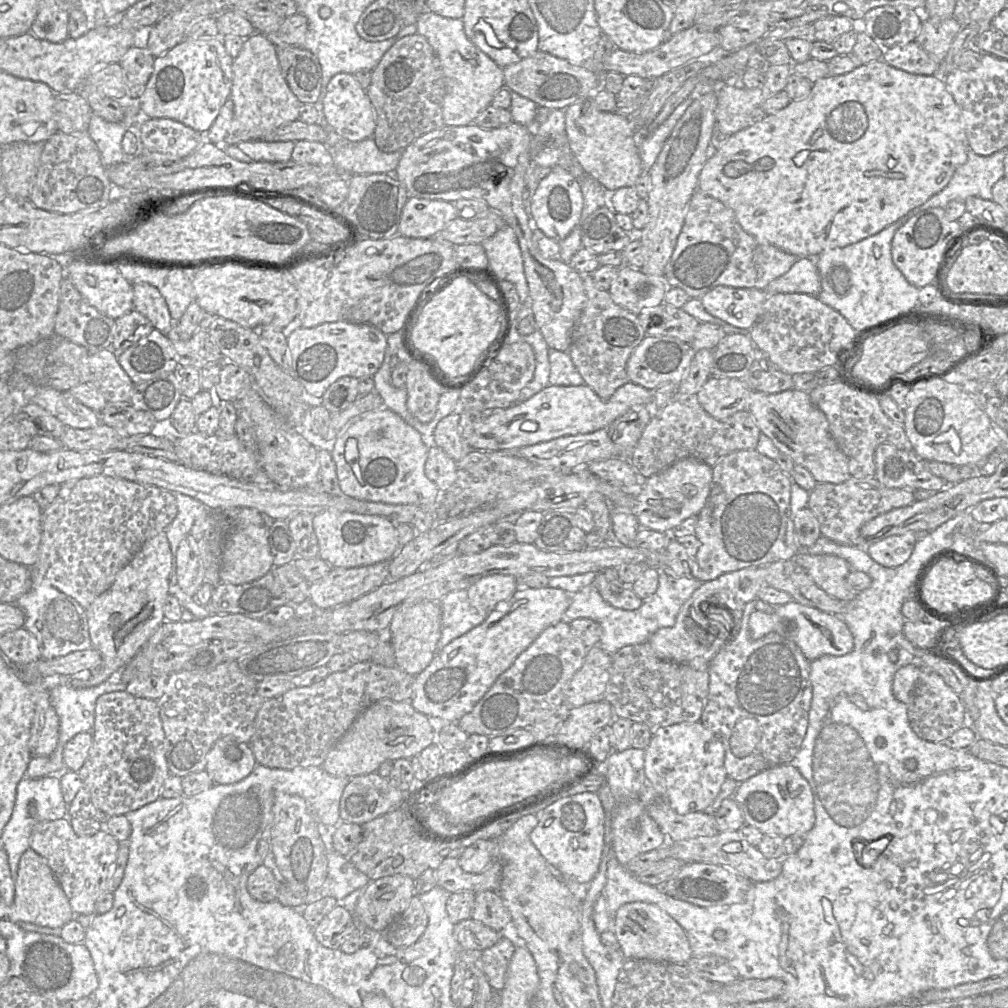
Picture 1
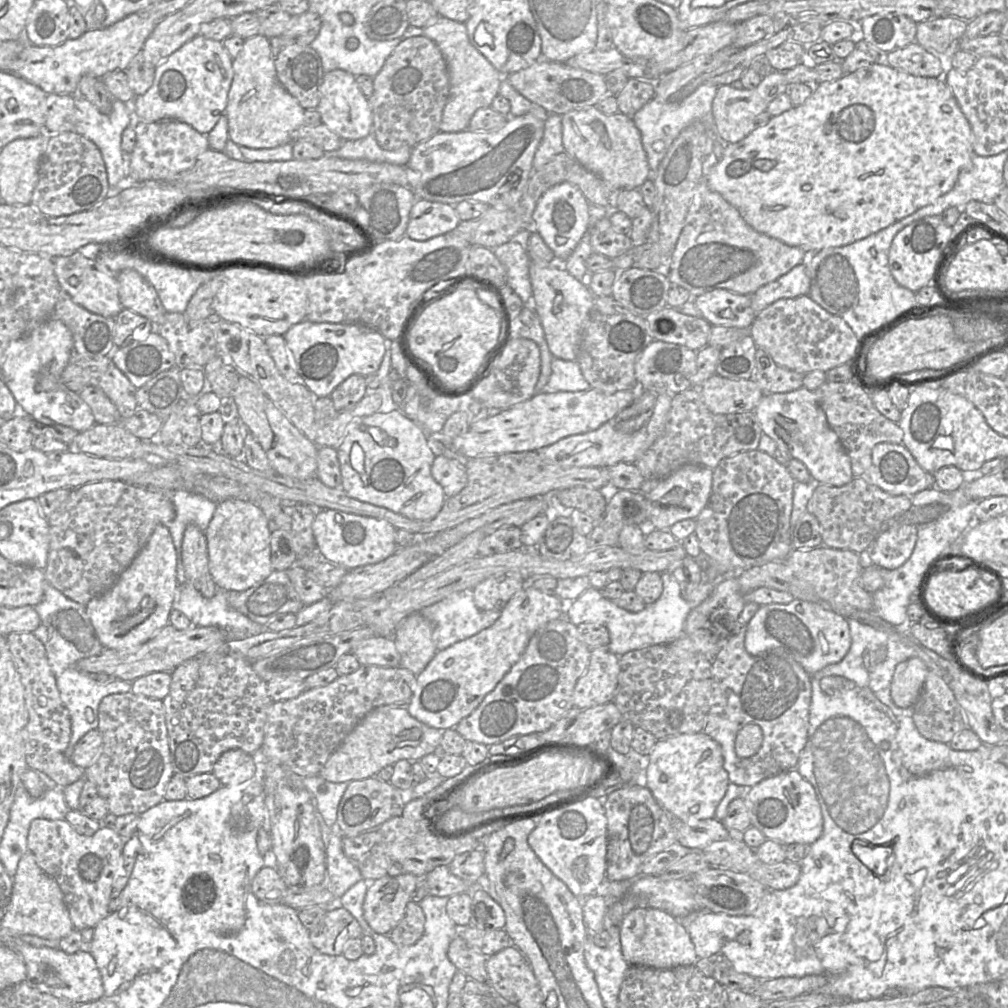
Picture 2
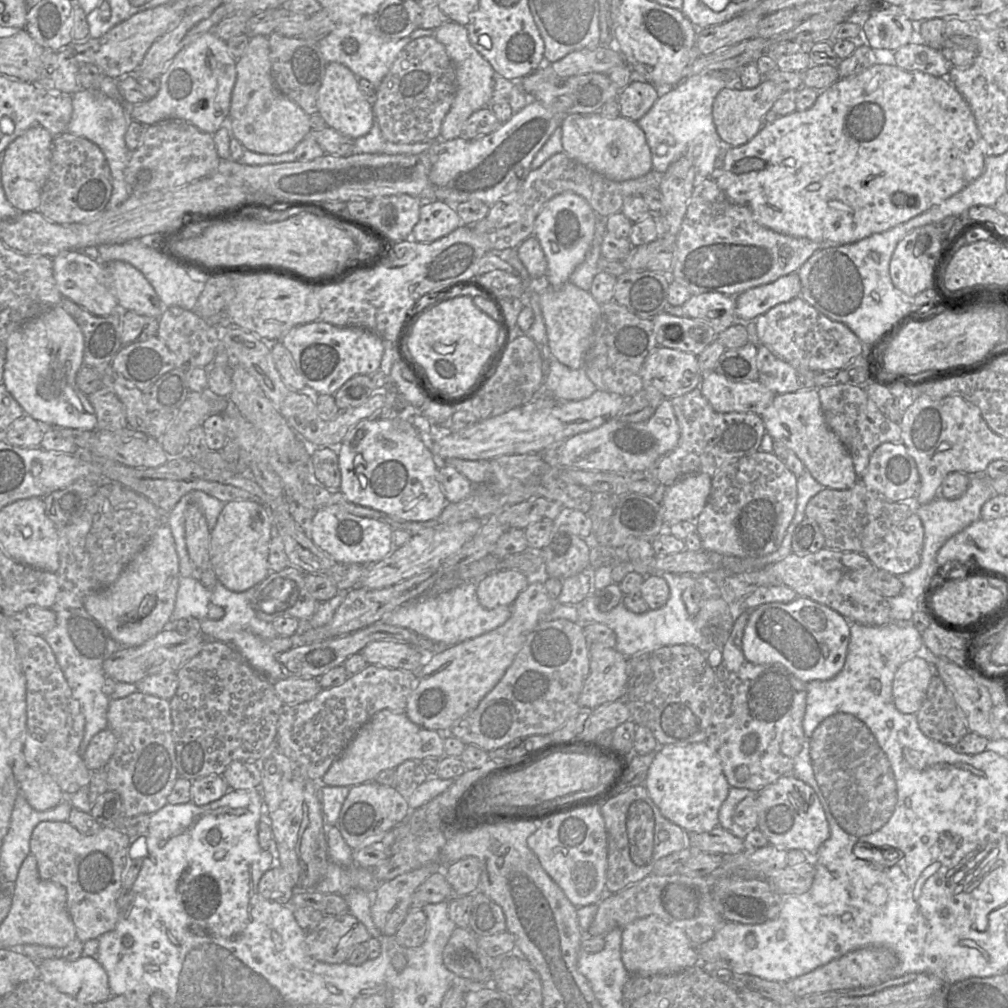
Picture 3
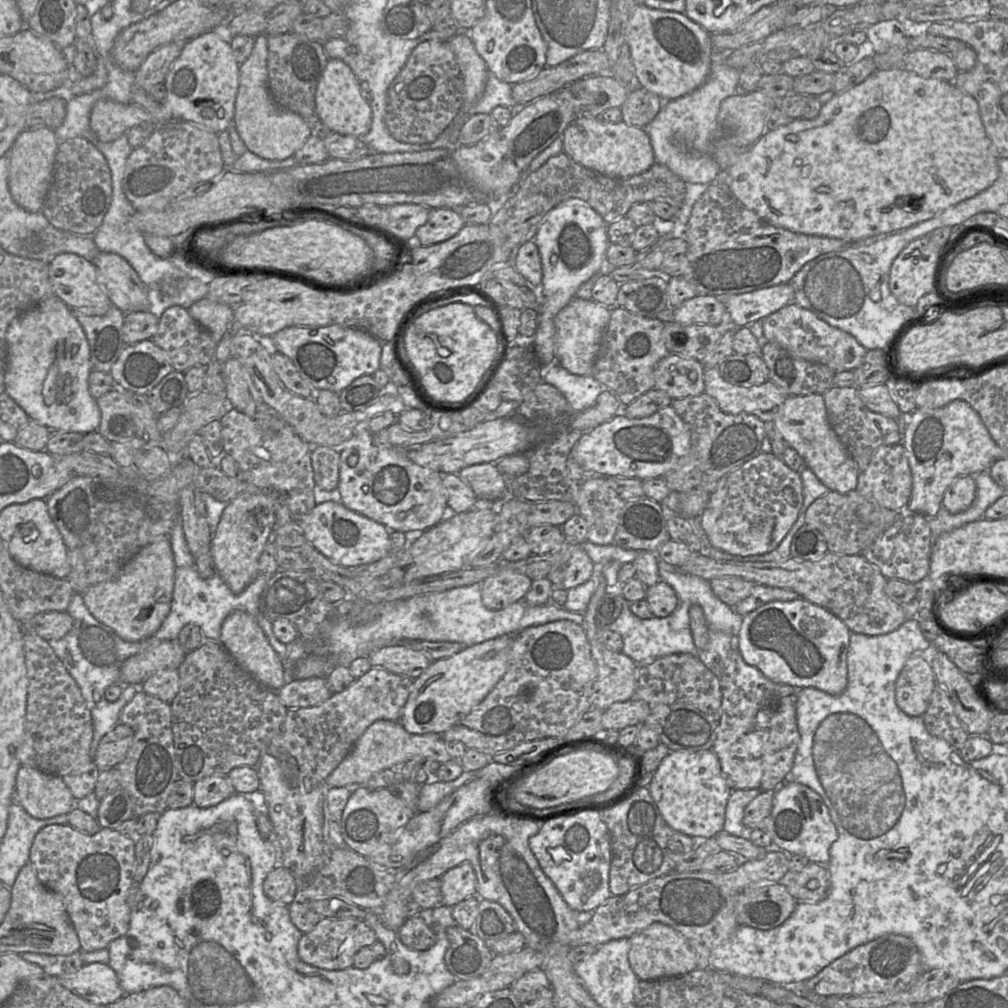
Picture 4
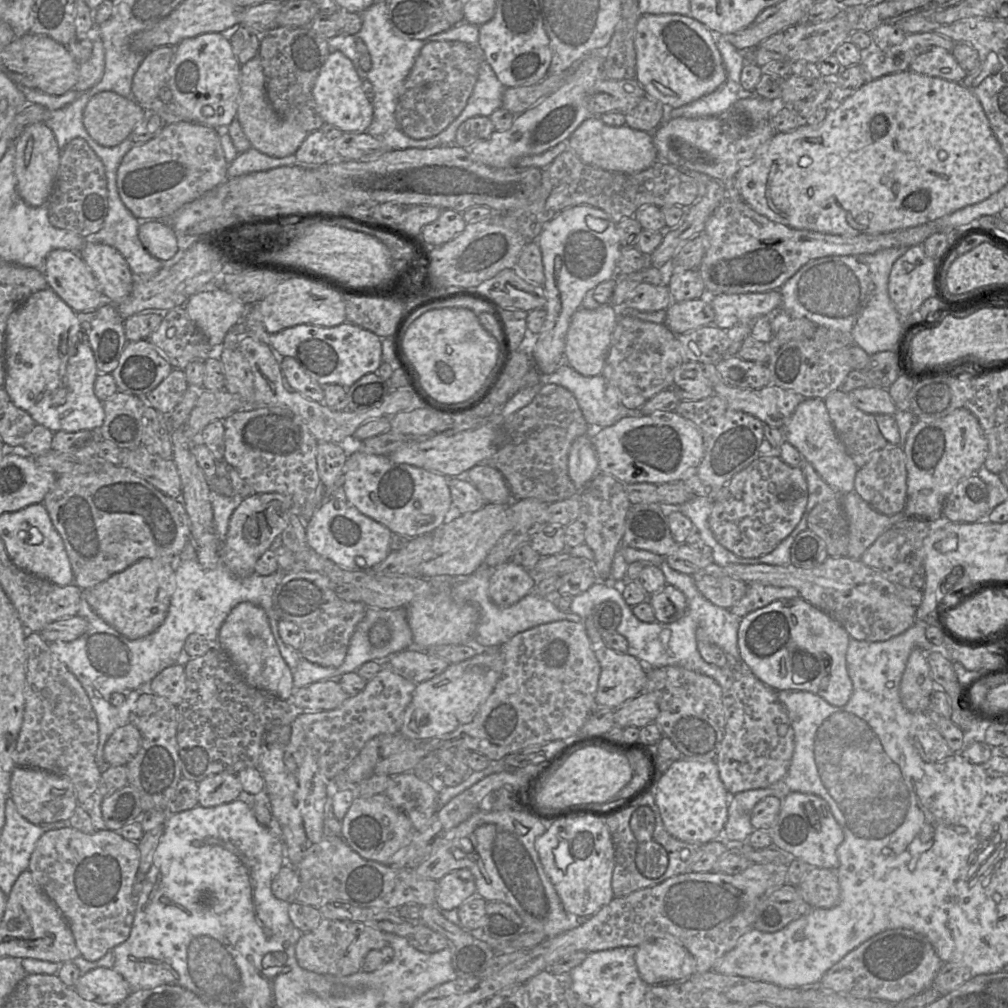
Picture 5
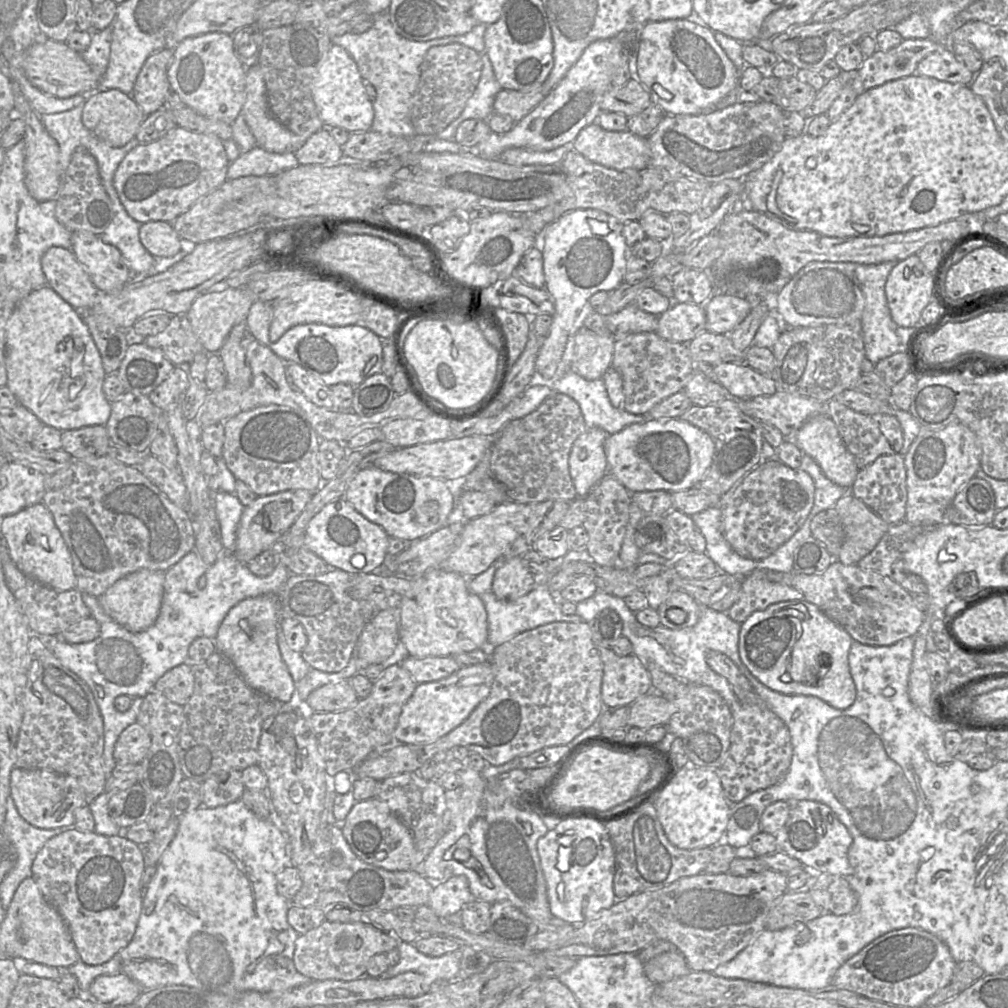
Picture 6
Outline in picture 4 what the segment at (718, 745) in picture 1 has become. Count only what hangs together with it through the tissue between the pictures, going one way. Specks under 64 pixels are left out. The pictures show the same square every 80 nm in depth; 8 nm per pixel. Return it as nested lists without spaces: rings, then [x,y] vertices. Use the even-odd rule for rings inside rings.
[[[713,750],[672,751],[660,763],[647,785],[665,822],[691,838],[715,838],[723,830],[729,788]]]

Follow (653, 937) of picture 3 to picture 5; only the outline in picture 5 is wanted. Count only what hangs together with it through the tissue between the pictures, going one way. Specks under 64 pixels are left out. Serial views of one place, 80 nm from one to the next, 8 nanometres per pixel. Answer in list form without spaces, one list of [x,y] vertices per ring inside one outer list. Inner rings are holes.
[[[673,936],[650,938],[637,947],[635,962],[648,985],[682,981],[696,973],[696,961]]]

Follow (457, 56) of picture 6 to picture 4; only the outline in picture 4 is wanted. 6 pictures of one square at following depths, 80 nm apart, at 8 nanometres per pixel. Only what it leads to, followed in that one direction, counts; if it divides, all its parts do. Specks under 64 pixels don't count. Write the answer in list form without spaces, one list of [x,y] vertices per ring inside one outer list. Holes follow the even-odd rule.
[[[448,42],[419,44],[388,88],[385,124],[393,138],[410,144],[435,141],[464,106],[464,79]]]

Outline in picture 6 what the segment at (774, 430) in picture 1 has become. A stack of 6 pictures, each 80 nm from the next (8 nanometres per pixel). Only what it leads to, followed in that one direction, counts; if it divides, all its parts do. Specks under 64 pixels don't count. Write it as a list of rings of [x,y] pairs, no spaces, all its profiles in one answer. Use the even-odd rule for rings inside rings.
[[[820,414],[810,418],[792,438],[786,439],[792,439],[803,454],[812,457],[824,475],[833,483],[845,488],[852,487],[859,469],[854,456],[846,448],[836,425],[827,414]]]

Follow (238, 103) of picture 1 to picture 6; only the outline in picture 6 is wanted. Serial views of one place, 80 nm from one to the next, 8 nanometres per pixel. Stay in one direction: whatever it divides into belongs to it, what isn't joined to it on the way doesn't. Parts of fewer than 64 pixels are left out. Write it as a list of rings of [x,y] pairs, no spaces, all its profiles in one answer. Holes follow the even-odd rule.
[[[256,64],[246,70],[244,116],[257,146],[272,153],[295,153],[306,140],[282,126],[270,113],[267,89],[261,68]]]

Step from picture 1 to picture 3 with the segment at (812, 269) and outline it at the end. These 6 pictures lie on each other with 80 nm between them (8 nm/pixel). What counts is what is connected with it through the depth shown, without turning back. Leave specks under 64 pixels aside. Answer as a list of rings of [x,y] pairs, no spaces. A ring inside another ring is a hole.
[[[797,271],[792,272],[738,295],[735,298],[736,315],[744,322],[751,322],[774,306],[800,297],[800,292],[800,278]]]

